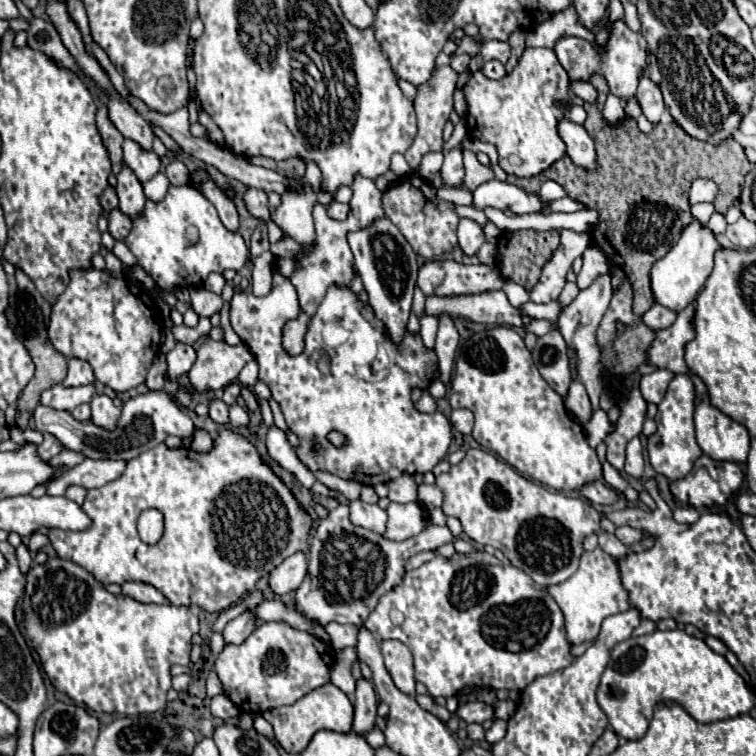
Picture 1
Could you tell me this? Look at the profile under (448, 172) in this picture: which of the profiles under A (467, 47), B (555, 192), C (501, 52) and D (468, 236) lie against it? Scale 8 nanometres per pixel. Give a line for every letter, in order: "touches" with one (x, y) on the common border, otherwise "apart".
A: apart
B: apart
C: apart
D: apart

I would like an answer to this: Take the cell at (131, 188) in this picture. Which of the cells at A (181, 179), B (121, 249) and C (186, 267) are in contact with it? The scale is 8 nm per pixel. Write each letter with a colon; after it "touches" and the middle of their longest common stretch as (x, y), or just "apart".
A: apart
B: apart
C: touches (141, 210)

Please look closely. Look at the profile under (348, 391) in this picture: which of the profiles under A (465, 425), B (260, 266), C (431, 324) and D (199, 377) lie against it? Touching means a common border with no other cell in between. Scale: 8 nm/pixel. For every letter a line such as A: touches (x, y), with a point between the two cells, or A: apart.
A: touches (451, 423)
B: touches (269, 290)
C: touches (423, 342)
D: touches (249, 348)

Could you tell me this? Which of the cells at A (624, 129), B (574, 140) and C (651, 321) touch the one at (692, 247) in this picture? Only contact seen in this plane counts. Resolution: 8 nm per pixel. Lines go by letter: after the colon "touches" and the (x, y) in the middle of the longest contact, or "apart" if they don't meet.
A: touches (662, 257)
B: apart
C: touches (666, 307)

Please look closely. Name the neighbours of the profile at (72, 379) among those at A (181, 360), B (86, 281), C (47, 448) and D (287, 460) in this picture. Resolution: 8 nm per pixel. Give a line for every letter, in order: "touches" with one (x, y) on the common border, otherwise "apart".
A: apart
B: touches (84, 360)
C: apart
D: apart

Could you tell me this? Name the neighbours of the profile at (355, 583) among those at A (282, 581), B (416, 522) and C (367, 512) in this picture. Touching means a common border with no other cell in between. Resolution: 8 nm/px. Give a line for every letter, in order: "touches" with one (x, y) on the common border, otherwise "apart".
A: touches (305, 574)
B: touches (406, 537)
C: touches (360, 525)

